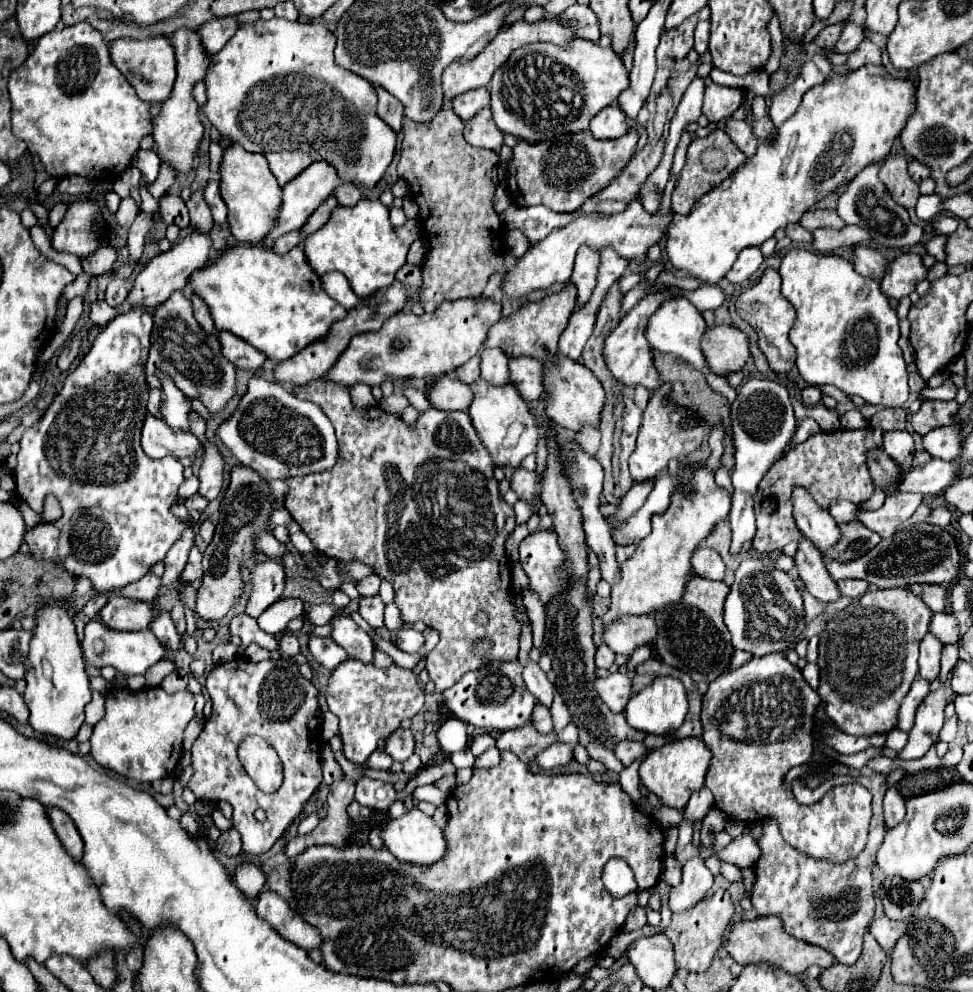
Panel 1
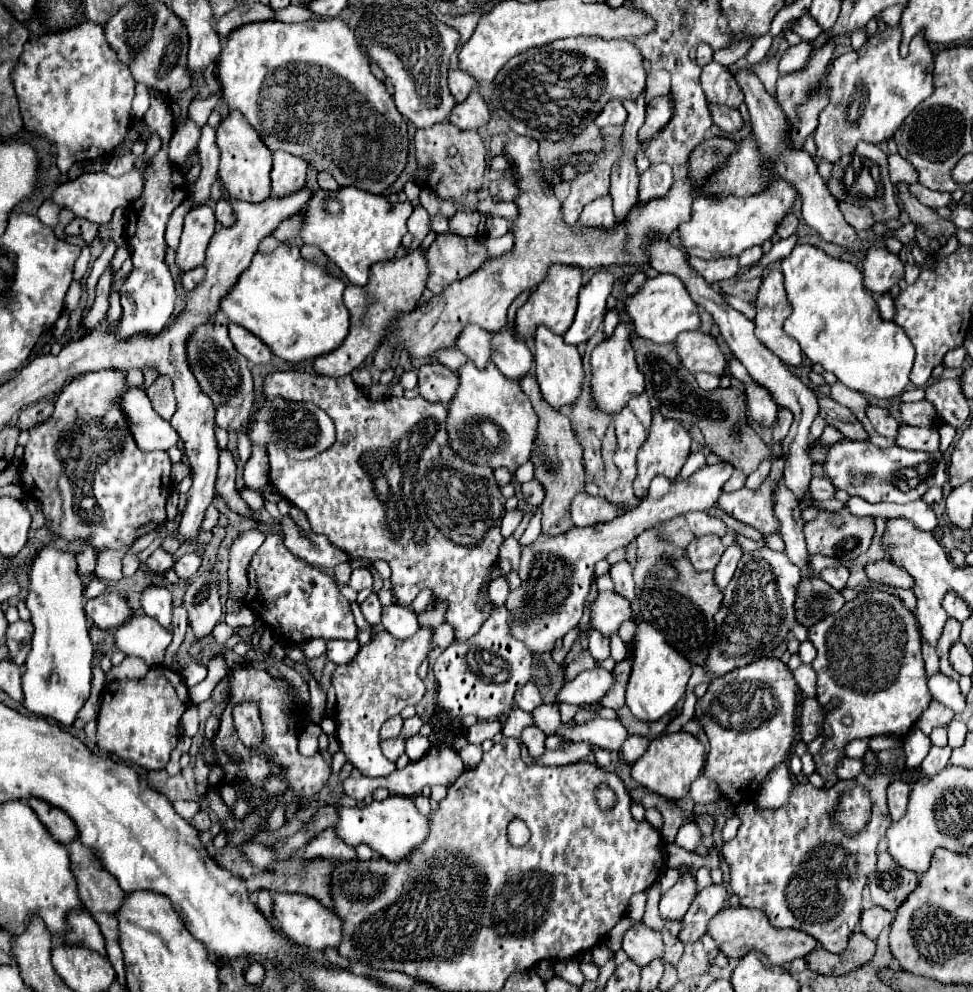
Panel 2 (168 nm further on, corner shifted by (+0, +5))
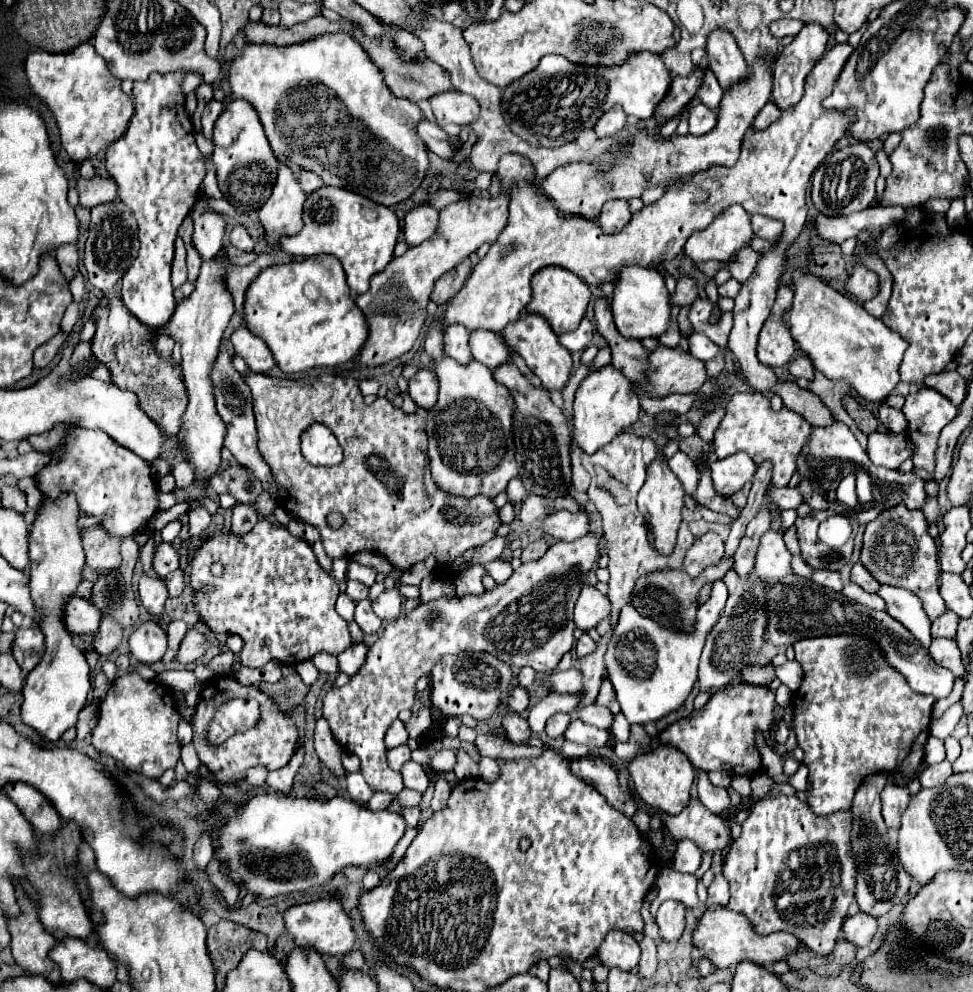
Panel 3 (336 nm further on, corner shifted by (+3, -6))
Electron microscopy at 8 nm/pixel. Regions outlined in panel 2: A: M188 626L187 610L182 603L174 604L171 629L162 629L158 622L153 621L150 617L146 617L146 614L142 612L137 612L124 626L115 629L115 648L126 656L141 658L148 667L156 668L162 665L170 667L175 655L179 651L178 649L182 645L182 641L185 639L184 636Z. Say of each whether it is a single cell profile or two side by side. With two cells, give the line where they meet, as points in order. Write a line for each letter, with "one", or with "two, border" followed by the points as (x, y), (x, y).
A: two, border (171, 629), (172, 638), (166, 649), (163, 664)

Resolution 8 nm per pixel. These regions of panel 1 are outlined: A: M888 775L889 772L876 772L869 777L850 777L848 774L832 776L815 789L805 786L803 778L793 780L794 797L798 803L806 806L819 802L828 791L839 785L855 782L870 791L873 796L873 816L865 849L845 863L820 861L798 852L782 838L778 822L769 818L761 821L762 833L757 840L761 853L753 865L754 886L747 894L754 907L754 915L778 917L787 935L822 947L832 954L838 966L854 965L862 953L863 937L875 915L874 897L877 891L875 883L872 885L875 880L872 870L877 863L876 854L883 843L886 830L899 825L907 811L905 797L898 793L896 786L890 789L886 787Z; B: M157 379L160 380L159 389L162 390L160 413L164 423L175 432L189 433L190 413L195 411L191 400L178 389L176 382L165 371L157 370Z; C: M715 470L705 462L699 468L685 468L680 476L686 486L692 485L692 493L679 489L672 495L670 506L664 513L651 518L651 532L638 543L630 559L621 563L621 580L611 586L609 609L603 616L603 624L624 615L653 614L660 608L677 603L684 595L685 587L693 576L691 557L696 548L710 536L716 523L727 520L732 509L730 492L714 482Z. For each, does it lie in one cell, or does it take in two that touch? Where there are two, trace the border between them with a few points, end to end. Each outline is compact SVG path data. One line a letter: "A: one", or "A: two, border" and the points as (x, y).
A: two, border (888, 788), (882, 800), (884, 822), (887, 828)
B: one
C: one

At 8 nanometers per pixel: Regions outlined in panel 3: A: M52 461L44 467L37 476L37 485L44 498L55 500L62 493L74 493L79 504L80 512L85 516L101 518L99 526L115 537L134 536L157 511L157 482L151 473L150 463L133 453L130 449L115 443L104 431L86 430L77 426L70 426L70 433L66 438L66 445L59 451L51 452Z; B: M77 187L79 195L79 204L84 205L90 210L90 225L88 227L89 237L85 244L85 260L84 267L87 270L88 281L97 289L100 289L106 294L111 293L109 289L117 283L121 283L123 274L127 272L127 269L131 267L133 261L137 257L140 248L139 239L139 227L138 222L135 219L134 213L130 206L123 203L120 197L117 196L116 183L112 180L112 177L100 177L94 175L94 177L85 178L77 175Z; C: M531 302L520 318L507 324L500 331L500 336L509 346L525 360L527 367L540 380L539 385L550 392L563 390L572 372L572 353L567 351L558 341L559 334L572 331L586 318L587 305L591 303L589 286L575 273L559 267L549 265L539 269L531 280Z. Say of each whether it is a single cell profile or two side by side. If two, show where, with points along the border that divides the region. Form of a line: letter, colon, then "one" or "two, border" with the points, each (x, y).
A: one
B: two, border (118, 196), (113, 200), (96, 204), (90, 210)
C: two, border (525, 311), (540, 314), (558, 335)

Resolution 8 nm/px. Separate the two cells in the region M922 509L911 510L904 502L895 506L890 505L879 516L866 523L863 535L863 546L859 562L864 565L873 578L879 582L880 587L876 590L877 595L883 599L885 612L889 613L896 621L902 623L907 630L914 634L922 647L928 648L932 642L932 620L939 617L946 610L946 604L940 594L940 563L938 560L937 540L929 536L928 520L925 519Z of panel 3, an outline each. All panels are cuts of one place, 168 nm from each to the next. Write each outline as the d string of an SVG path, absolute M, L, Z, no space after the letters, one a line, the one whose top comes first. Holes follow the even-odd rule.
M904 502L885 508L877 518L866 523L859 562L879 584L907 588L918 595L928 617L934 620L944 613L946 604L940 594L938 543L929 536L925 518L922 509L908 509Z
M880 584L876 592L883 599L885 612L910 630L922 647L928 648L932 642L932 620L920 597L907 588L886 584Z

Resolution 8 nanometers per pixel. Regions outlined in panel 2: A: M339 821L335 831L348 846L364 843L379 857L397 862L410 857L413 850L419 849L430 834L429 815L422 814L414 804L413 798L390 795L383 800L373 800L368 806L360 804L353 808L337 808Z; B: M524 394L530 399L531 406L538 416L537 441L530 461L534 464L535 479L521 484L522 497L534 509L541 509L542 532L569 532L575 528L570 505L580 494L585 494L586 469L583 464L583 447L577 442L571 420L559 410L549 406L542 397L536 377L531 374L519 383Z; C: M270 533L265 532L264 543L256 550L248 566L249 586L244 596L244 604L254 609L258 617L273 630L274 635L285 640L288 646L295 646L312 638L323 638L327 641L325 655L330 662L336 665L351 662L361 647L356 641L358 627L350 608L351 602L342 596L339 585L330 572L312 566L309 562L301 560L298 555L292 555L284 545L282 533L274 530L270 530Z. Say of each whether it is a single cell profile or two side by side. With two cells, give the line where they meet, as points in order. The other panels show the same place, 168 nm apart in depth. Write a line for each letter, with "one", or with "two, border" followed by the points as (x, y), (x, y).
A: one
B: two, border (534, 479), (542, 486), (544, 491), (541, 504), (537, 507)
C: two, border (355, 639), (330, 639), (327, 641)

